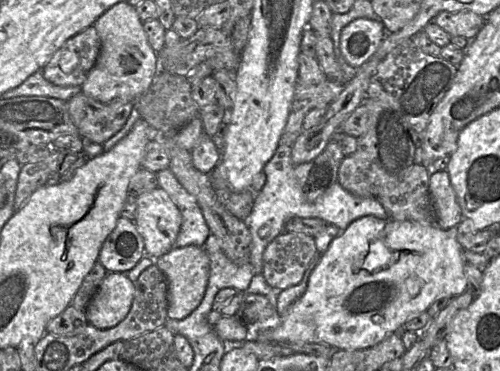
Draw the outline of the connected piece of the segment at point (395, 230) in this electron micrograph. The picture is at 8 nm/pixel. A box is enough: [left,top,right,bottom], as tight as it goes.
[258,216,467,350]

